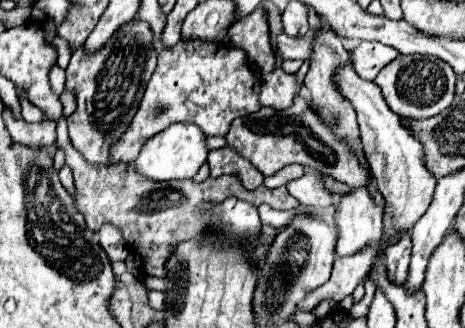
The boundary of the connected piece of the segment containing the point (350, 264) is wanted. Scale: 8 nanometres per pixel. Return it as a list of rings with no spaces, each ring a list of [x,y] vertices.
[[[358,252],[354,256],[336,258],[330,280],[322,288],[318,288],[318,292],[314,292],[314,296],[310,296],[306,304],[302,304],[302,310],[314,310],[316,304],[328,298],[336,302],[344,300],[348,294],[354,292],[358,282],[366,278],[370,264],[374,264],[374,252]]]

